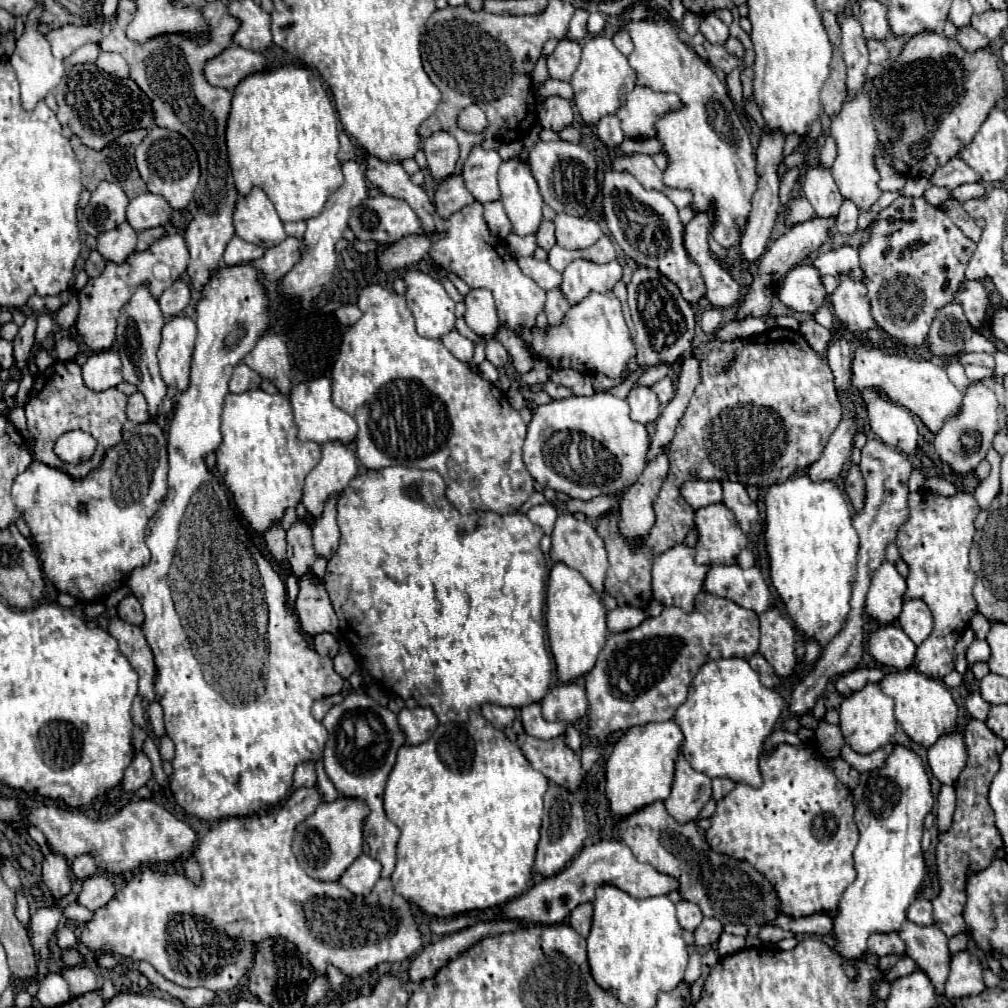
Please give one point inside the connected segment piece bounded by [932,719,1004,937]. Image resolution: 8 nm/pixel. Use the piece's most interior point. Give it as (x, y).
(971, 842)

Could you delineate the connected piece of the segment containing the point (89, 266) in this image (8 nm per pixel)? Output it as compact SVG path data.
M90 251L90 257L86 259L86 273L90 277L98 277L106 267L106 259L98 251Z

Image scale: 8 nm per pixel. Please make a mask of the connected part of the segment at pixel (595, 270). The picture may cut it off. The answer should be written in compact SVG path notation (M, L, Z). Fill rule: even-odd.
M586 259L572 261L564 271L564 281L560 285L564 297L570 305L582 301L588 293L606 293L620 281L622 267L618 261L610 261L606 265L598 265Z

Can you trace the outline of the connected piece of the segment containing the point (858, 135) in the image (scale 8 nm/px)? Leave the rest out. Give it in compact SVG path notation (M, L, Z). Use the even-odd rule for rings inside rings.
M870 77L866 81L864 93L844 101L842 111L832 119L832 131L830 131L830 135L834 137L836 147L838 147L836 161L830 167L832 177L834 177L840 193L846 195L848 199L852 199L858 205L860 211L870 211L870 207L882 195L882 191L878 187L880 175L878 175L878 169L876 169L876 163L874 163L874 151L876 151L878 137L876 137L876 129L874 129L874 123L872 123L868 91L870 91Z

